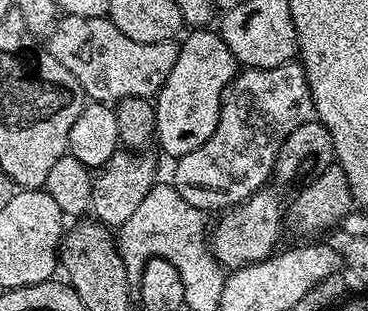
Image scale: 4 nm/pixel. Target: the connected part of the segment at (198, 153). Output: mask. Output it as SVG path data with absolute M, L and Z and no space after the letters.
M291 61L284 65L276 65L276 69L242 69L235 74L232 89L222 94L222 112L216 125L216 133L200 145L200 149L192 149L192 153L177 156L174 167L172 185L196 209L207 213L225 212L236 207L271 182L276 165L276 157L280 153L280 145L301 123L311 122L314 115L314 102L310 86L306 80L306 71L301 62Z

